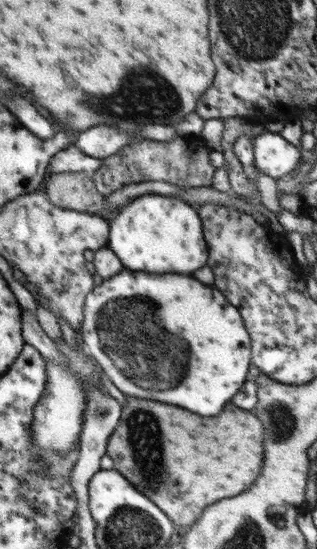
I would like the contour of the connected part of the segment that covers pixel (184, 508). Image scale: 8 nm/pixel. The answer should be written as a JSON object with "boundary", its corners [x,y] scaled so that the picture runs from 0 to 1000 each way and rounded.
{"boundary":[[[394,725],[404,741],[382,749],[379,778],[338,811],[356,854],[404,865],[442,894],[467,894],[571,969],[568,960],[625,949],[644,923],[757,902],[814,872],[833,843],[833,778],[801,752],[719,734],[719,749],[650,763],[574,741]]]}

